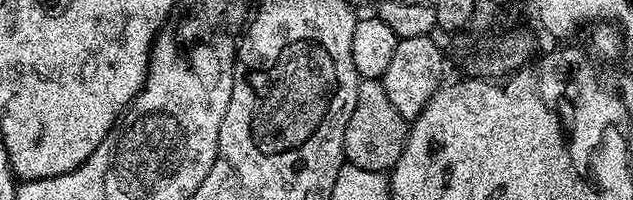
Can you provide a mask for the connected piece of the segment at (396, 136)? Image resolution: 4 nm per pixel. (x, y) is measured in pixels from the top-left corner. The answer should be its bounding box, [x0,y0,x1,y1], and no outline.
[345,79,410,173]

